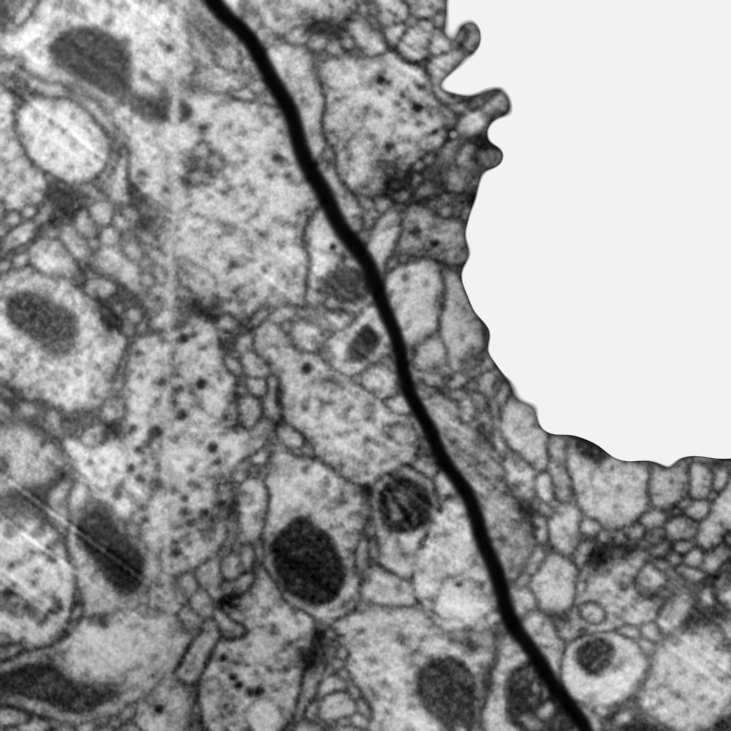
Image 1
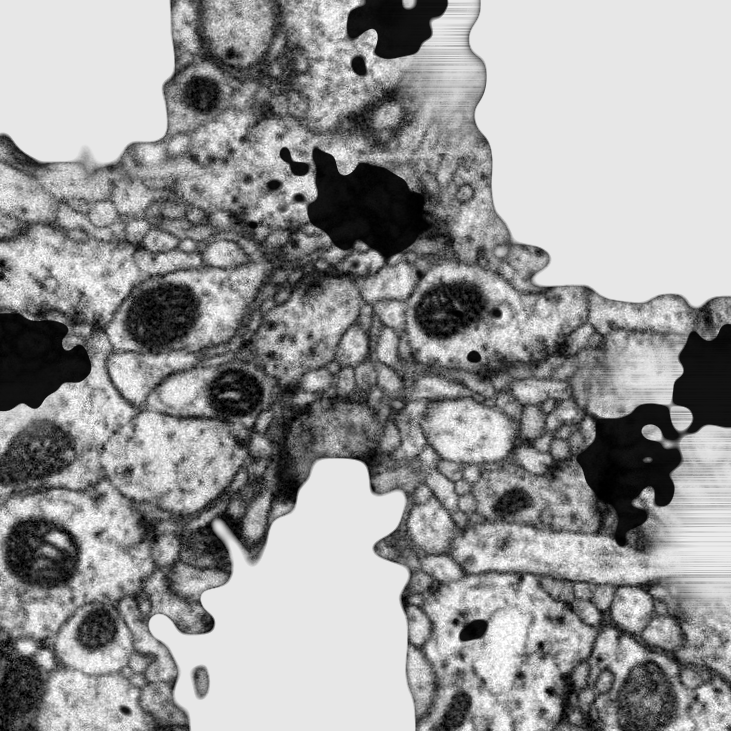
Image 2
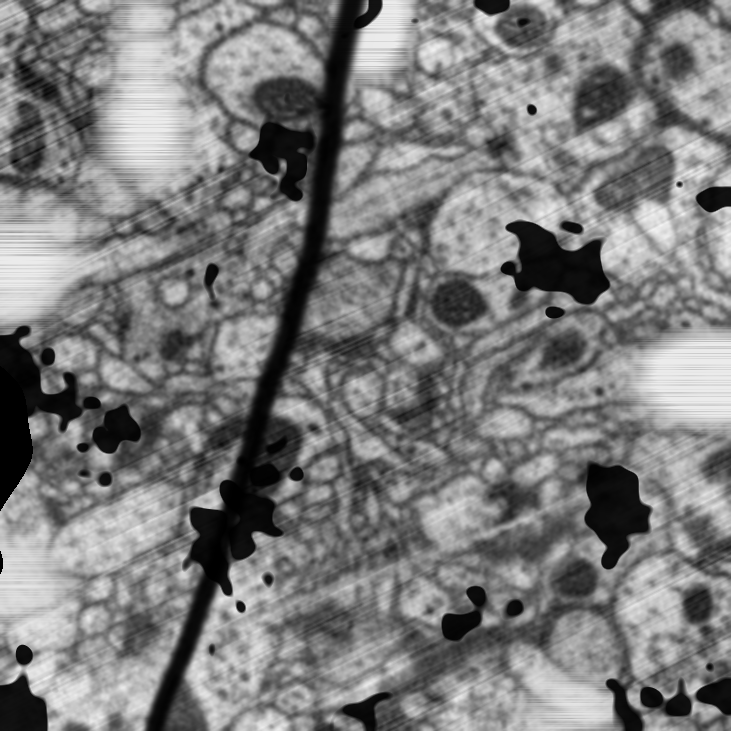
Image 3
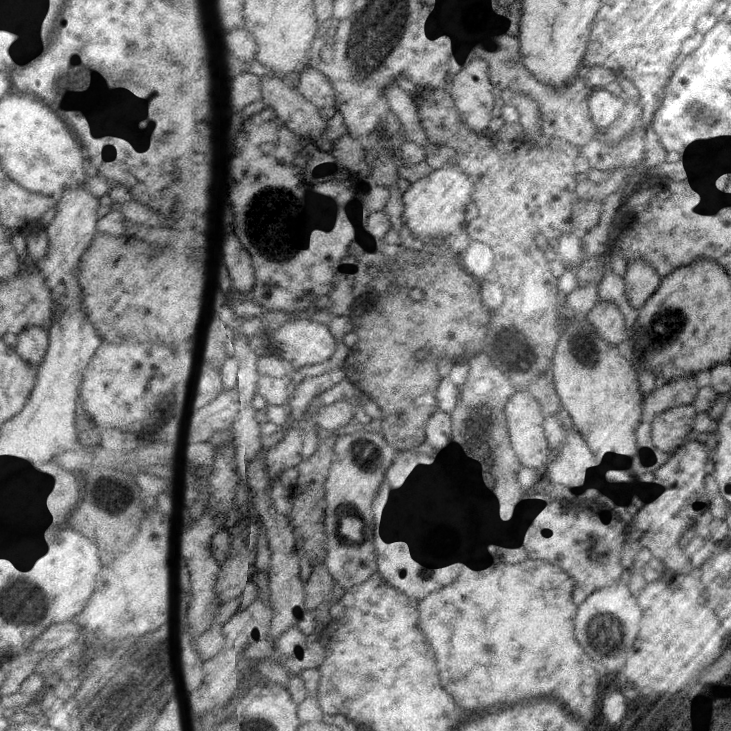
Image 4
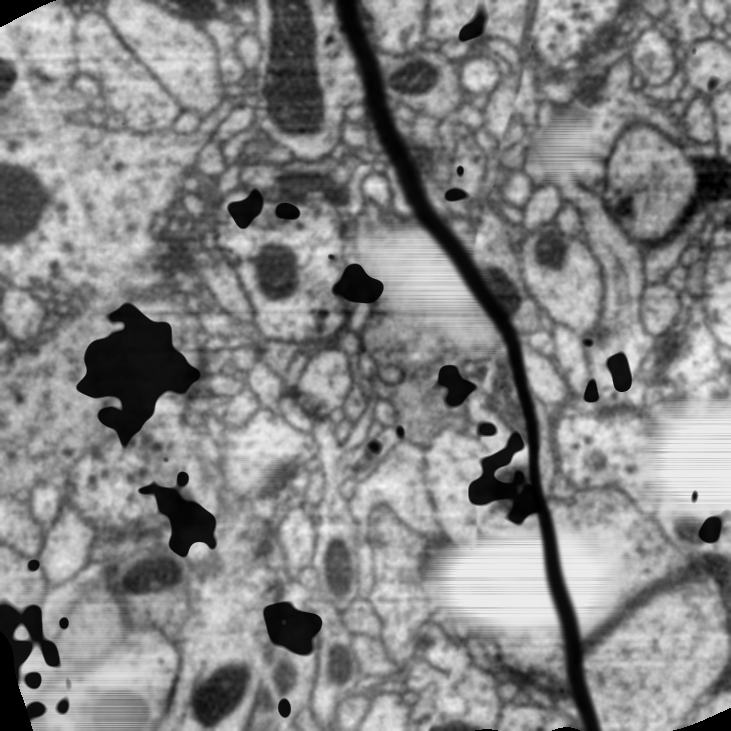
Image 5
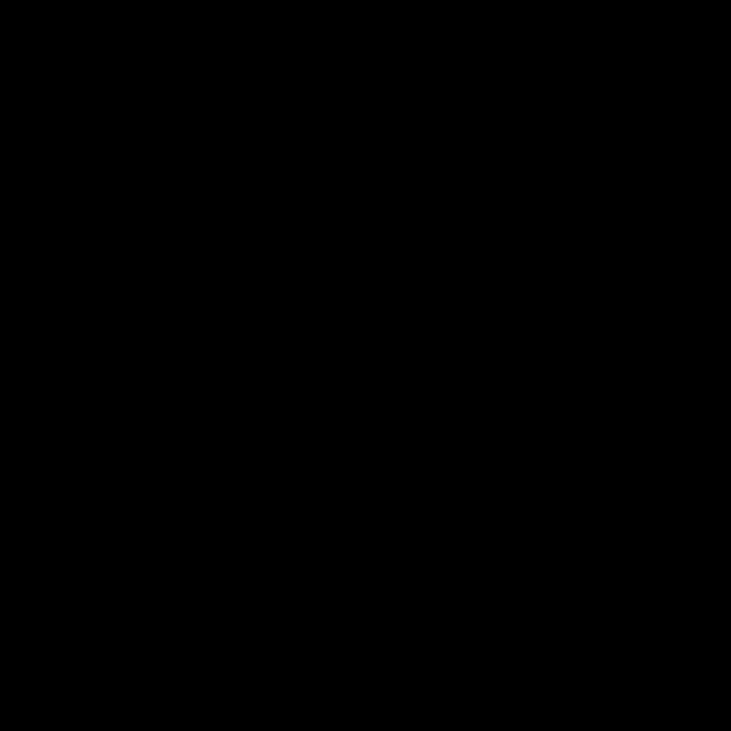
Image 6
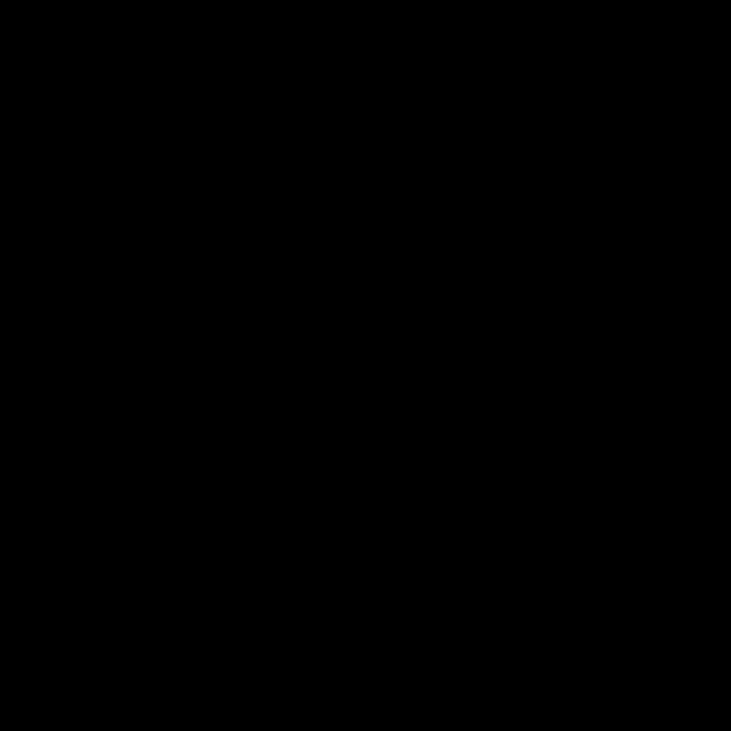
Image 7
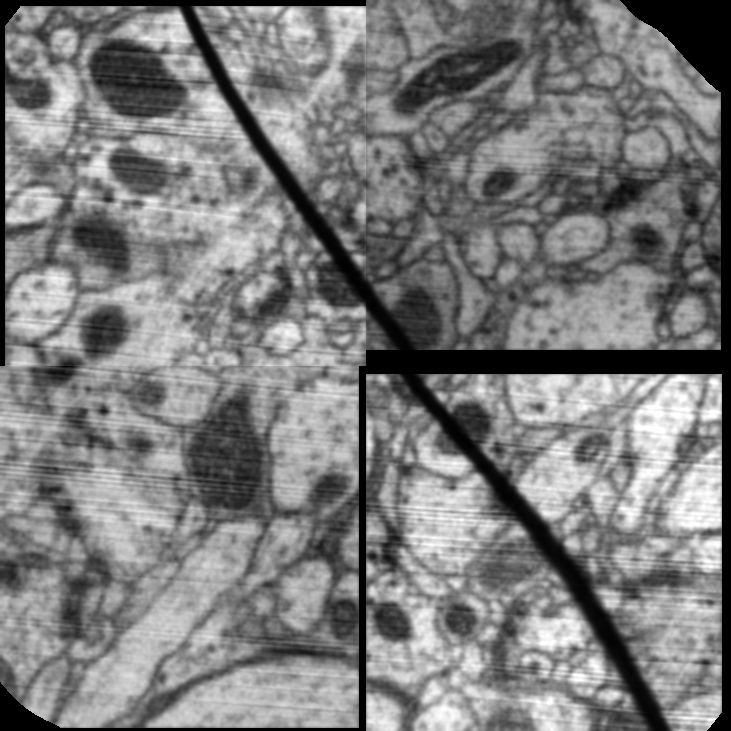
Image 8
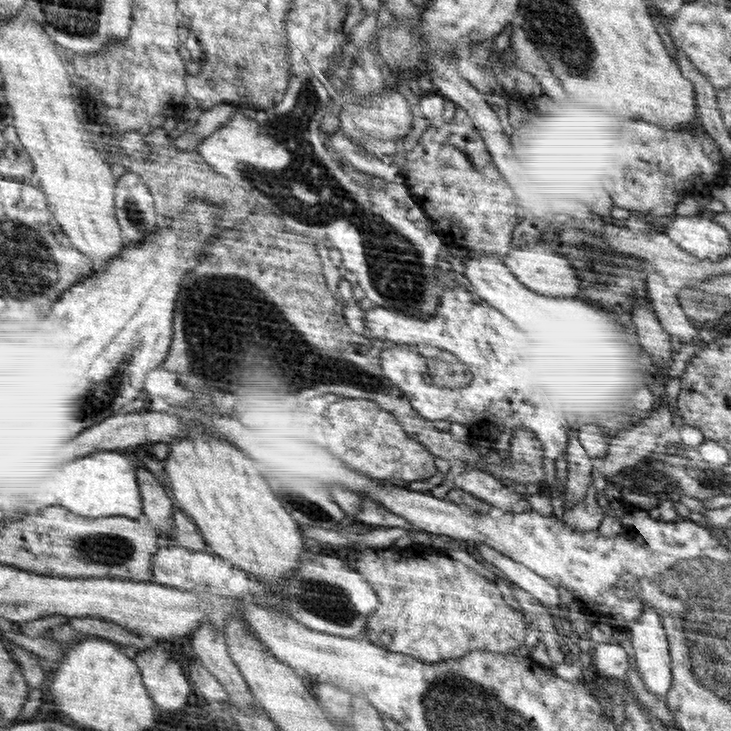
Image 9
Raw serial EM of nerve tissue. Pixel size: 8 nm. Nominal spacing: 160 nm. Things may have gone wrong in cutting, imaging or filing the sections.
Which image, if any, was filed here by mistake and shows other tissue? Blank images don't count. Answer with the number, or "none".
9

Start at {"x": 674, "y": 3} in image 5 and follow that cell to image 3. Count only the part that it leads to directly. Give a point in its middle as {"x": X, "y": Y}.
{"x": 65, "y": 15}

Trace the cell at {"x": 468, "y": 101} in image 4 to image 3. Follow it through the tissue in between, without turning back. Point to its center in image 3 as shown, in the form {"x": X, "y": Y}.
{"x": 70, "y": 353}

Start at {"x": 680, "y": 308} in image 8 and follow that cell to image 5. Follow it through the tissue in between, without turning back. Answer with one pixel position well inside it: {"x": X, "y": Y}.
{"x": 480, "y": 75}

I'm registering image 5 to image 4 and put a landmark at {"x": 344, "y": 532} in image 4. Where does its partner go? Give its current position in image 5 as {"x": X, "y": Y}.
{"x": 434, "y": 548}

